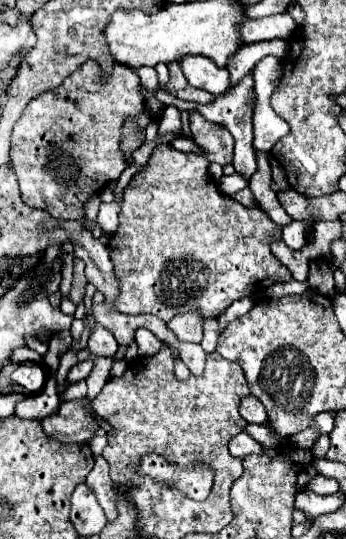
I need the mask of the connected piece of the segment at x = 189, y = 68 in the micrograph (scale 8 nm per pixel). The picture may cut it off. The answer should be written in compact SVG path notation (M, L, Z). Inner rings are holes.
M185 56L183 60L179 60L179 64L187 82L195 88L203 88L215 96L225 94L231 88L229 70L219 68L205 56Z

